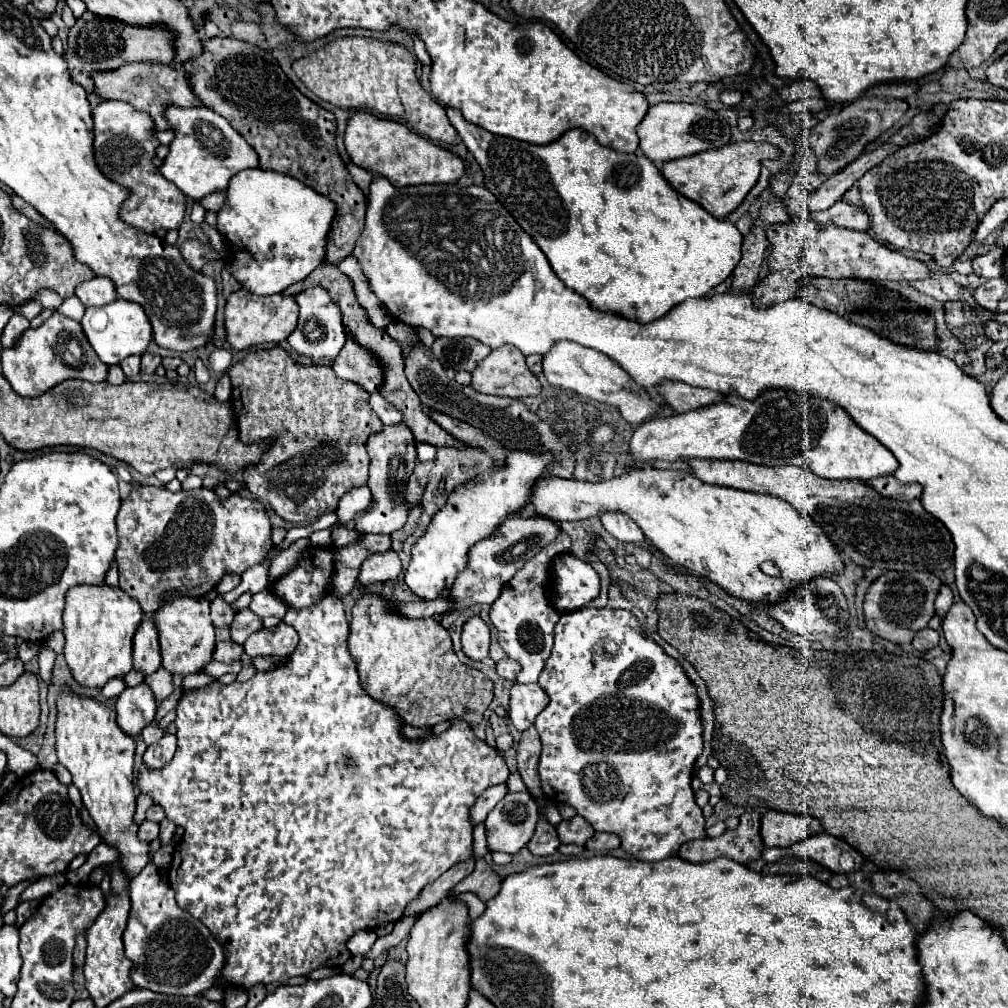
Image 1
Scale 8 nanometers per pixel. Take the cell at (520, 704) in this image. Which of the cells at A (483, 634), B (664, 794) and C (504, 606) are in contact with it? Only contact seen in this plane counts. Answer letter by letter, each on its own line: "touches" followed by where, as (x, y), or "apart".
A: apart
B: touches (548, 700)
C: touches (525, 683)

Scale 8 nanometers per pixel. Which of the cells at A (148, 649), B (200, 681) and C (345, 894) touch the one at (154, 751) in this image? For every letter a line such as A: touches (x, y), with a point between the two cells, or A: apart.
A: apart
B: apart
C: touches (169, 760)

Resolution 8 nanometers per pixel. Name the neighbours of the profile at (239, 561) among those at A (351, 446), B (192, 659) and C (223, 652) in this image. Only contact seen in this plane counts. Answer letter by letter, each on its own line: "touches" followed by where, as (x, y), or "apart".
A: touches (257, 499)
B: touches (175, 592)
C: apart

